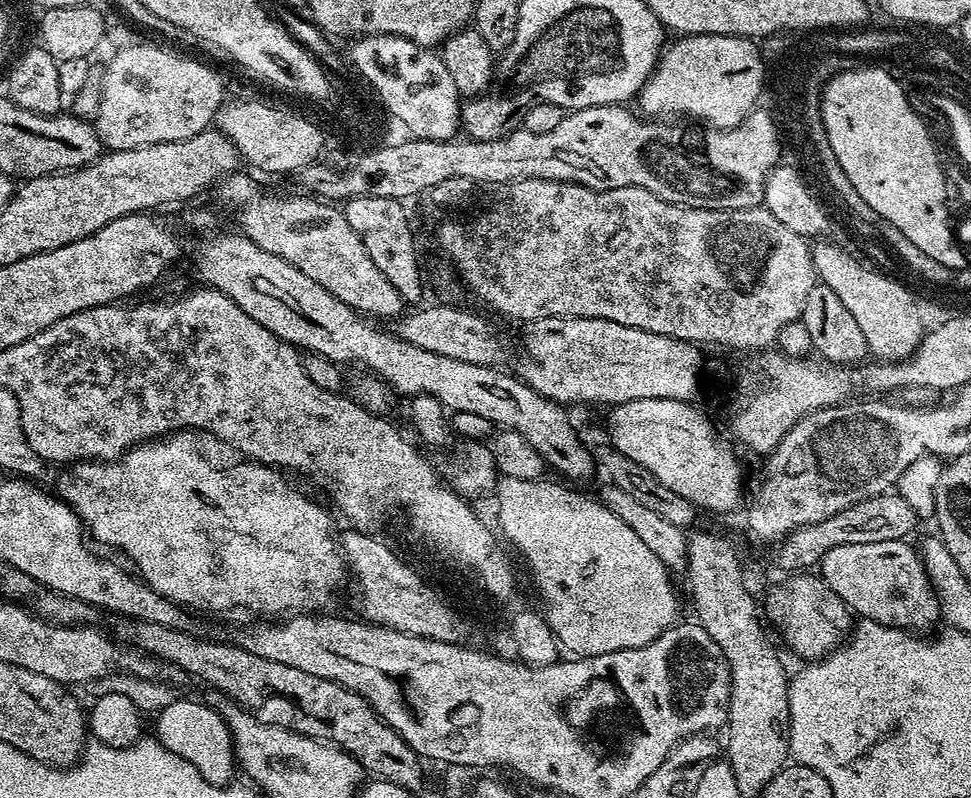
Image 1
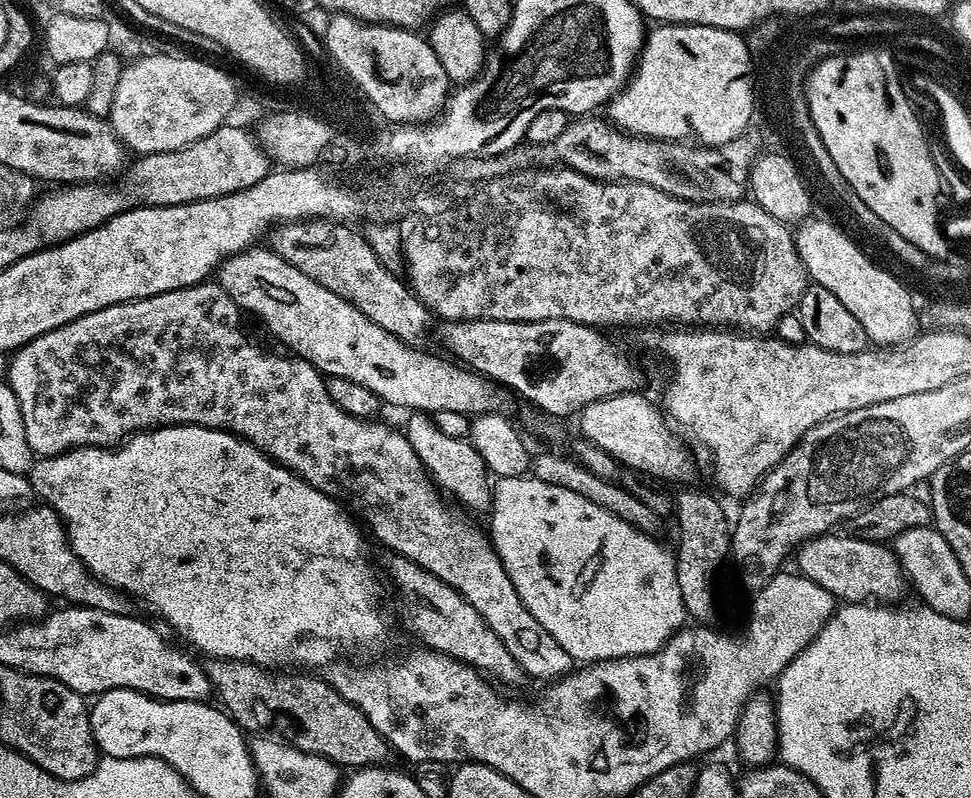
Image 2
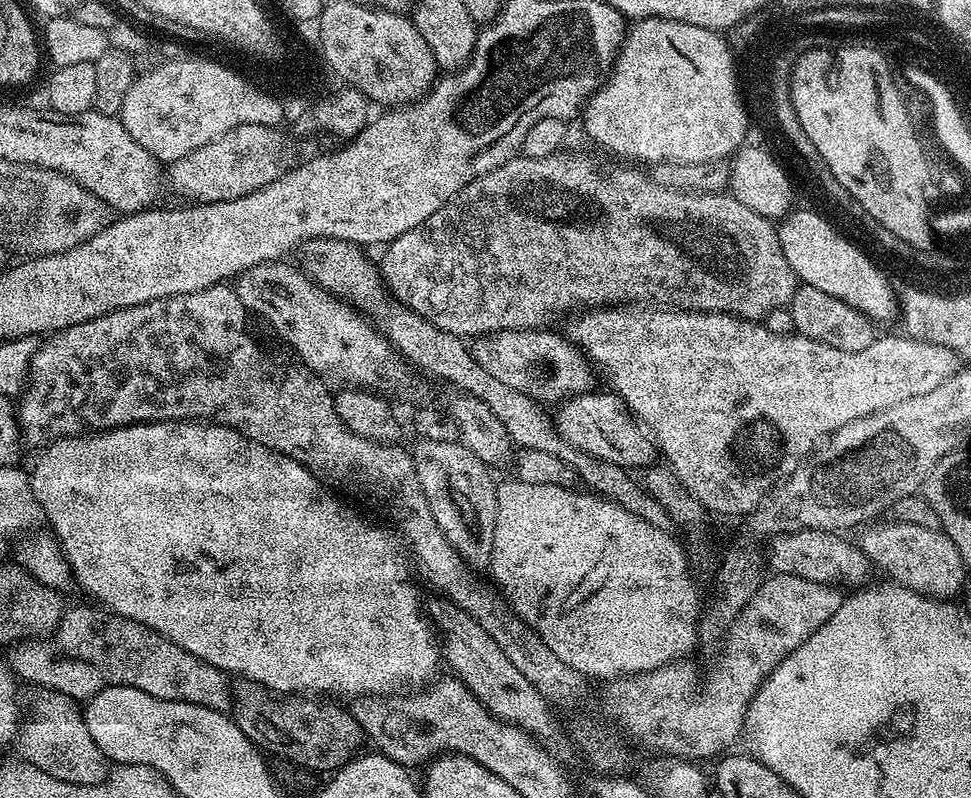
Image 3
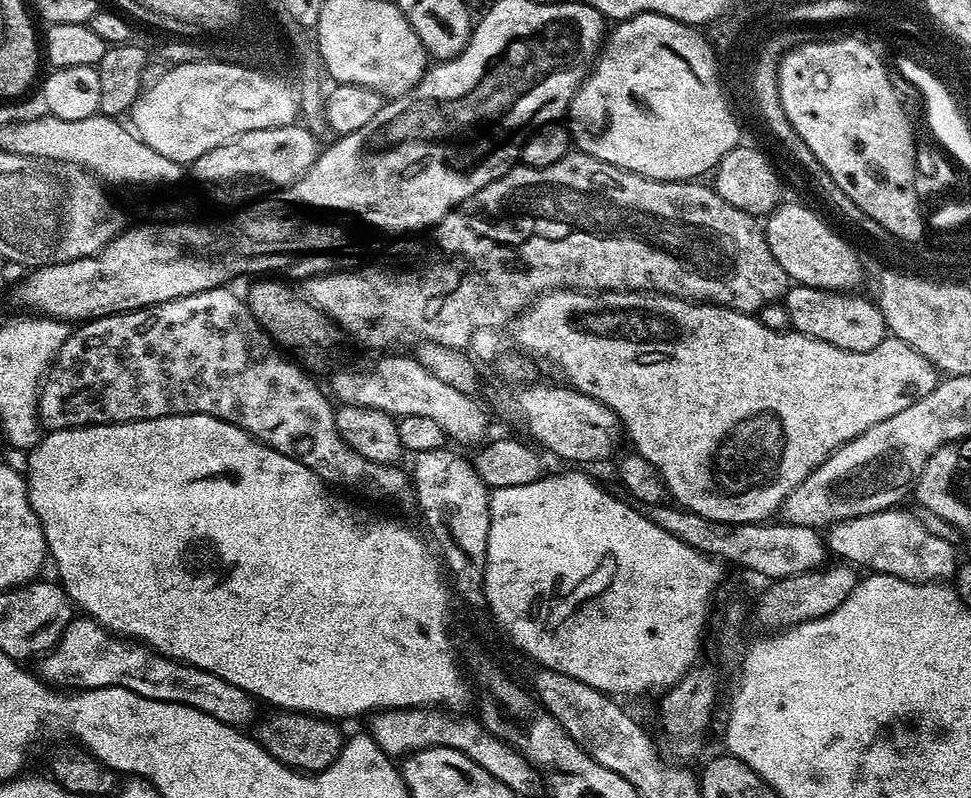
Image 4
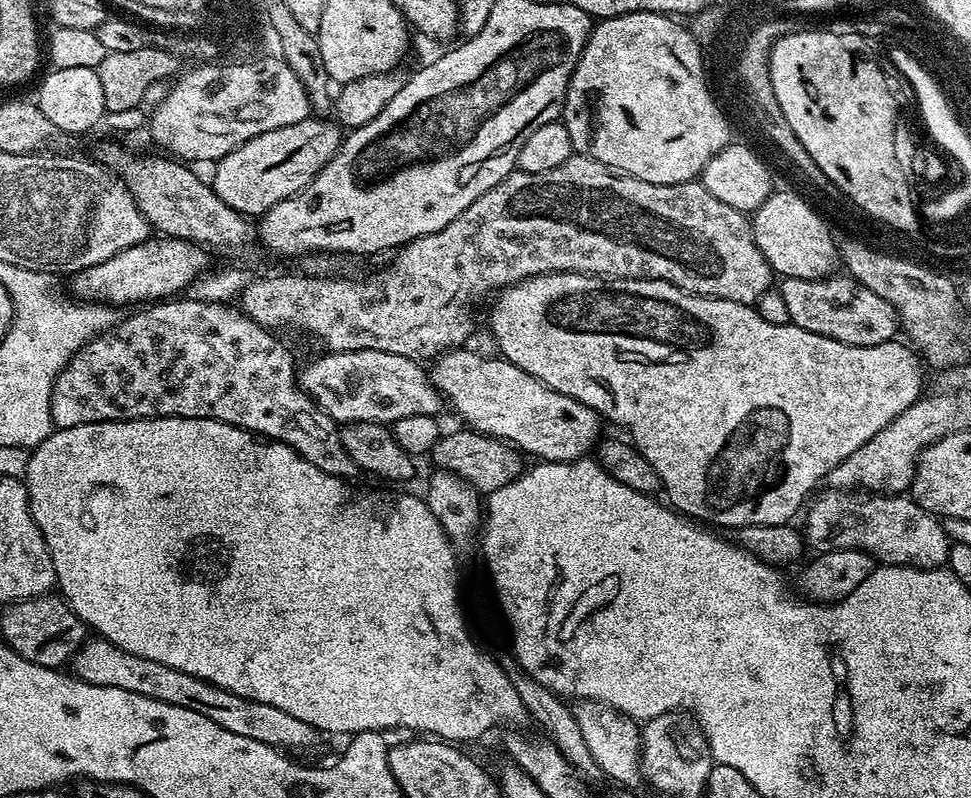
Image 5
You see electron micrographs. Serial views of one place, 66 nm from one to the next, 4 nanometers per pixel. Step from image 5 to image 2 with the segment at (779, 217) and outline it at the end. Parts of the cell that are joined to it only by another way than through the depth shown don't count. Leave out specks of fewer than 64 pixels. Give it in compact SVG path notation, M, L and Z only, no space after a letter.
M809 218L795 229L798 258L812 284L822 286L862 322L869 341L876 346L903 346L915 340L916 304L907 284L871 260L859 244L836 227L829 219Z

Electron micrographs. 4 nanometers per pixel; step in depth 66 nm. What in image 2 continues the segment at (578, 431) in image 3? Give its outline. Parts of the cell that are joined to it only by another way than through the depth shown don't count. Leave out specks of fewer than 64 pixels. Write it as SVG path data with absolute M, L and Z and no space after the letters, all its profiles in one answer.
M639 391L620 392L617 396L590 402L578 413L579 435L594 446L606 450L606 454L615 458L617 465L637 474L655 478L657 481L690 479L692 460L684 453L685 445L670 427L663 411L640 395Z

